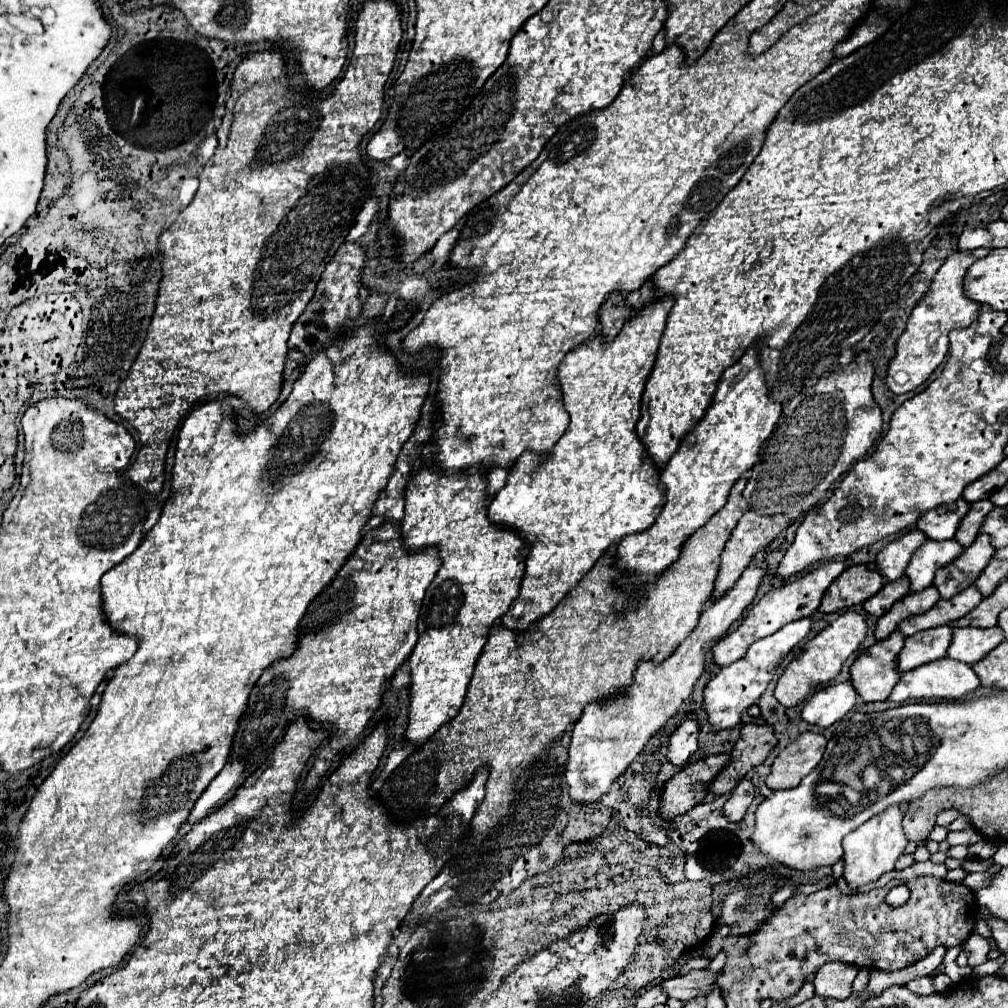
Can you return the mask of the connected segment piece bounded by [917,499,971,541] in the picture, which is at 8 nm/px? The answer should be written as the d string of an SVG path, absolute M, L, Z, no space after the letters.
M959 499L955 503L955 509L949 509L947 505L935 507L933 511L927 511L919 521L917 521L917 529L923 531L929 539L933 541L945 541L945 539L953 539L955 531L961 523L961 519L967 515L969 511L969 503L965 499Z

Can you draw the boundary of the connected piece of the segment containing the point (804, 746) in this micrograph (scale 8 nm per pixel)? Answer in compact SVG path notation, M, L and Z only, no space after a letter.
M811 731L801 733L793 743L789 743L773 761L771 773L767 777L769 789L797 787L805 775L809 775L821 761L825 753L827 739Z

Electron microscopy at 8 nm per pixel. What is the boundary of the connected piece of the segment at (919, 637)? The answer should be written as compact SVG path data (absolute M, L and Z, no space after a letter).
M933 627L929 631L921 631L913 637L905 639L905 647L899 655L899 671L905 673L929 661L941 659L947 655L947 649L953 639L951 627Z

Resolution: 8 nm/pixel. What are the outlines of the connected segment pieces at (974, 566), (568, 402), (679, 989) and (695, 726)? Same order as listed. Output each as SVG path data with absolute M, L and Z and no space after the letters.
M979 533L975 543L967 547L961 557L949 563L949 567L941 567L941 571L937 571L933 585L939 589L941 599L951 599L965 587L973 585L987 567L987 563L993 559L993 555L995 547L991 545L991 537Z
M661 299L661 301L655 301L651 303L649 307L645 307L641 313L637 313L633 319L629 319L621 333L609 341L609 343L603 343L599 337L579 345L573 349L573 353L565 355L565 359L561 361L561 367L557 369L557 385L561 387L561 401L565 405L565 411L569 413L571 421L569 421L569 427L567 431L563 433L563 437L555 443L555 447L551 451L547 451L545 455L533 455L529 453L525 459L521 459L517 463L515 469L509 471L509 477L507 477L507 483L505 487L495 495L495 499L491 501L489 509L487 509L487 515L493 523L501 525L501 527L509 527L513 529L515 533L519 533L527 543L529 543L529 555L525 559L525 577L521 581L521 591L519 591L519 597L513 601L511 609L503 615L501 623L503 627L511 629L511 631L525 631L531 623L539 621L541 617L545 617L565 595L569 589L573 589L581 579L583 575L597 563L597 559L601 555L605 555L607 549L613 549L615 545L619 545L619 541L627 535L635 535L635 533L643 533L645 529L651 527L651 523L657 519L657 515L661 513L663 509L663 503L665 503L665 491L661 491L661 481L659 481L659 471L653 467L653 461L649 459L645 447L641 445L641 441L637 439L637 433L635 433L635 425L639 421L639 405L641 405L641 395L643 395L643 387L645 387L645 379L649 377L649 371L653 369L653 363L655 363L655 355L657 355L657 347L659 347L659 339L663 335L663 329L665 329L665 323L667 323L667 315L671 311L671 299Z
M689 971L685 975L677 975L671 979L665 979L659 983L659 987L665 991L665 995L689 1001L697 997L697 993L707 993L715 987L715 979L719 973L707 973L707 971Z
M683 721L669 739L667 759L677 767L685 765L689 757L699 749L699 733L701 729L697 721Z

